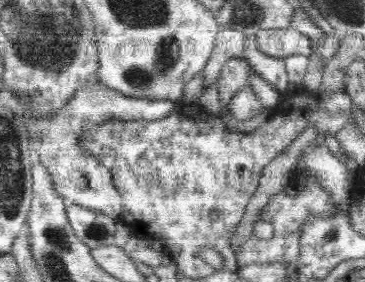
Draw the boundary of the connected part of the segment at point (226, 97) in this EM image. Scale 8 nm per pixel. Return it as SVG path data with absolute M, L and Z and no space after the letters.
M242 57L229 58L220 71L216 82L221 101L221 107L225 110L234 94L243 86L249 84L252 69L248 62L244 62Z

